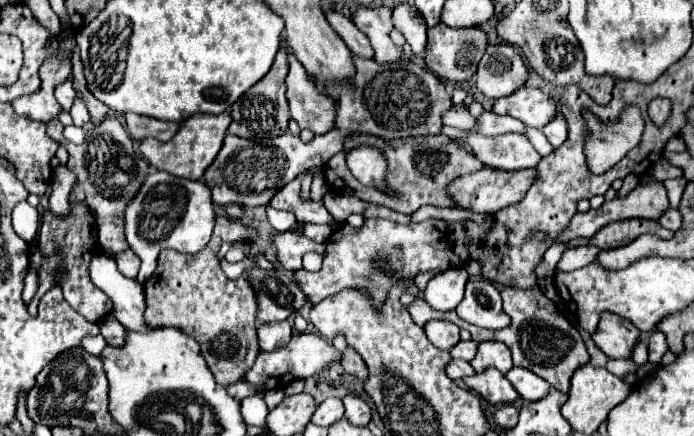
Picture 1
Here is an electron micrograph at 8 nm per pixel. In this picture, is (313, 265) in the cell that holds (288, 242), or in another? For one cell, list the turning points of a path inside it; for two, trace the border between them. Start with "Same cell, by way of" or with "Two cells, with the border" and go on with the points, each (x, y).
Two cells, with the border (302, 268), (302, 258), (307, 253), (315, 252), (318, 253), (320, 256), (324, 256)

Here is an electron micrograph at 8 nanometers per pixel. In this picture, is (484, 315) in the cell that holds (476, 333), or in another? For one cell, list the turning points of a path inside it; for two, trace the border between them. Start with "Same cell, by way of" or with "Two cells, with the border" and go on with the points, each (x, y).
Two cells, with the border (454, 310), (463, 321), (472, 323), (474, 326), (490, 330), (506, 329), (511, 326), (511, 316), (507, 315), (503, 309), (500, 291)

